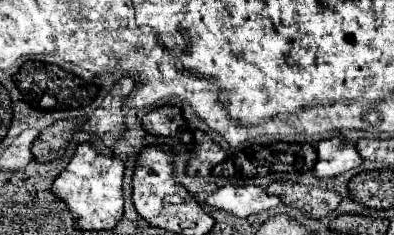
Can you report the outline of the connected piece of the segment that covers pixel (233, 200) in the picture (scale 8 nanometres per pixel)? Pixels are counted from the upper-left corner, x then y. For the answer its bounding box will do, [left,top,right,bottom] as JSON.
[206,186,280,218]

